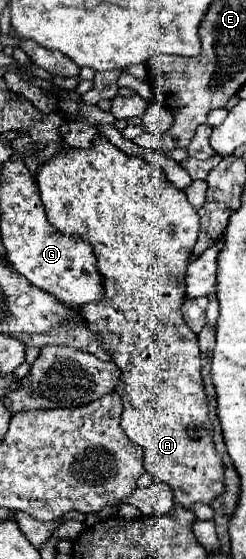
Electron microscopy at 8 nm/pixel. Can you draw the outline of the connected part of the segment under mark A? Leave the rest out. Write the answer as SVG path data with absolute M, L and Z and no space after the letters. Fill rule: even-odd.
M96 137L92 141L92 147L88 149L60 149L50 161L46 161L44 165L40 165L36 169L36 181L42 193L42 203L46 207L48 219L50 223L56 225L56 229L60 233L74 233L80 235L84 241L88 241L94 249L94 255L98 259L98 269L104 277L104 287L106 287L106 295L100 303L90 303L80 307L80 315L82 319L88 323L88 329L100 339L102 347L114 357L114 363L120 367L122 377L118 381L116 393L122 397L124 401L124 411L122 411L122 429L124 433L132 439L132 443L140 445L144 451L144 473L148 473L154 483L166 483L172 491L174 491L174 503L182 505L182 507L192 507L194 503L206 503L212 505L214 499L218 495L224 493L226 483L224 483L224 463L222 457L218 455L218 451L214 449L214 431L208 427L210 425L210 413L208 413L208 401L206 401L206 391L204 391L204 383L202 383L202 365L200 365L200 349L198 349L198 339L196 333L184 323L182 313L180 313L180 305L184 303L184 277L186 277L186 267L188 267L188 259L192 255L192 247L198 239L198 213L196 209L188 203L184 191L180 191L178 187L174 187L162 169L154 167L152 163L140 159L140 157L128 157L126 153L122 153L118 147L114 147L106 137Z

